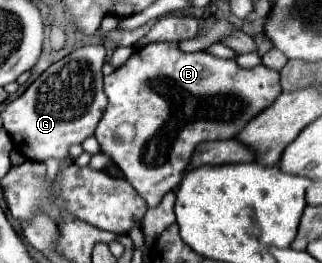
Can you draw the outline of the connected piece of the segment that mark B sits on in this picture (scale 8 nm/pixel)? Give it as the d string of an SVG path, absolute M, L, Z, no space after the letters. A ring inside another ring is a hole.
M156 42L156 44L148 44L148 46L140 48L140 50L136 50L128 58L128 62L124 66L120 66L110 76L106 76L104 78L104 92L108 96L108 106L104 110L104 116L102 116L102 120L100 120L94 136L96 136L102 152L112 158L112 162L120 168L120 172L130 182L130 186L148 202L148 208L154 208L154 206L160 204L160 200L162 200L162 196L166 192L170 192L174 186L180 184L180 180L184 176L184 170L186 170L186 166L190 162L190 156L192 156L196 144L208 142L208 140L230 140L230 138L234 138L260 110L264 110L266 106L270 106L282 90L280 90L280 74L276 70L268 70L266 66L256 66L256 68L246 70L246 68L240 68L236 64L236 60L218 58L218 56L206 52L206 50L204 52L184 52L184 50L180 50L178 42Z

